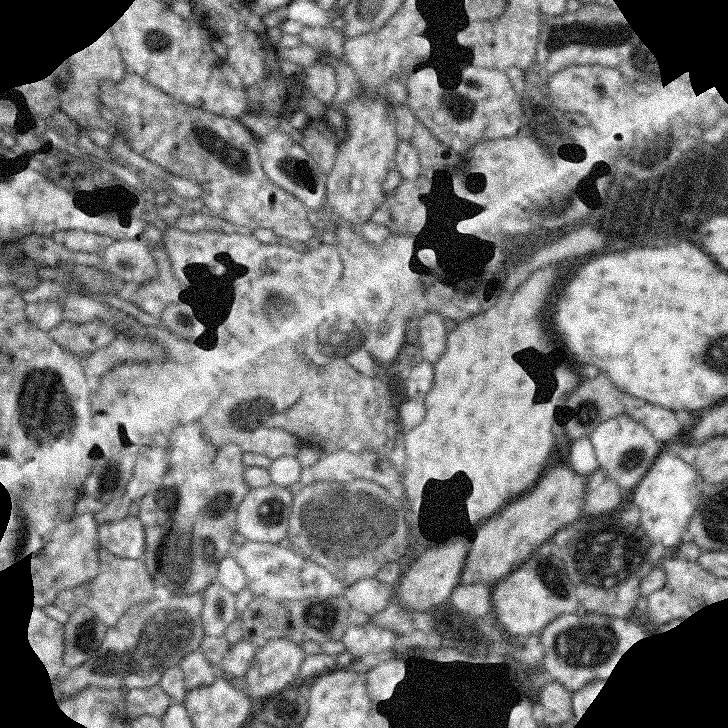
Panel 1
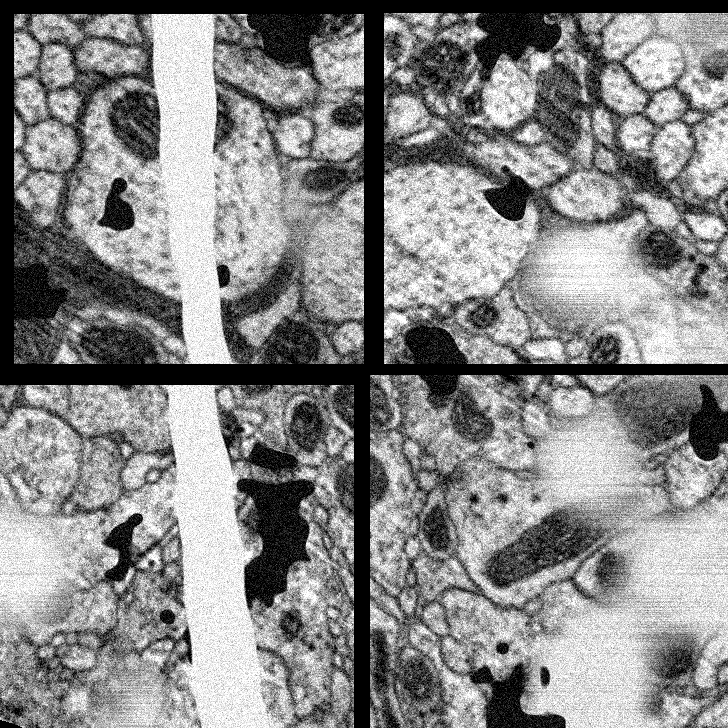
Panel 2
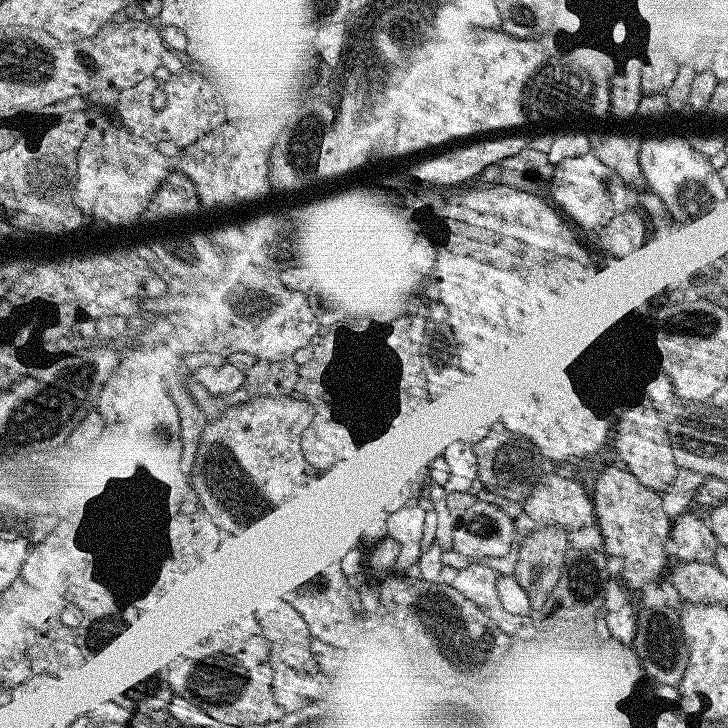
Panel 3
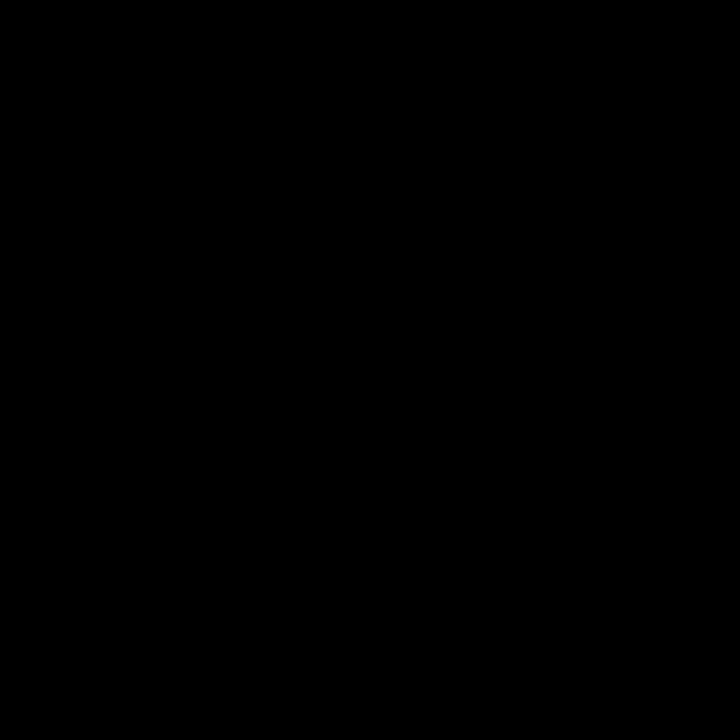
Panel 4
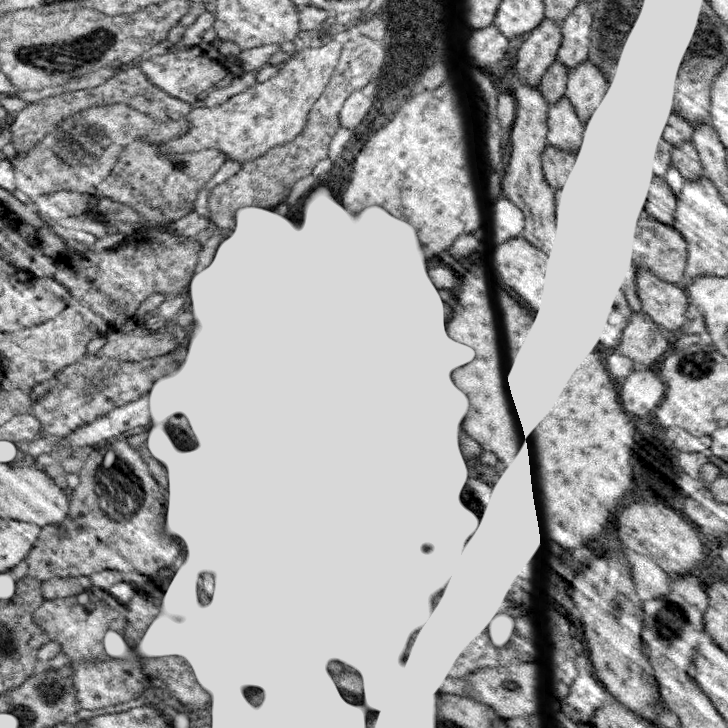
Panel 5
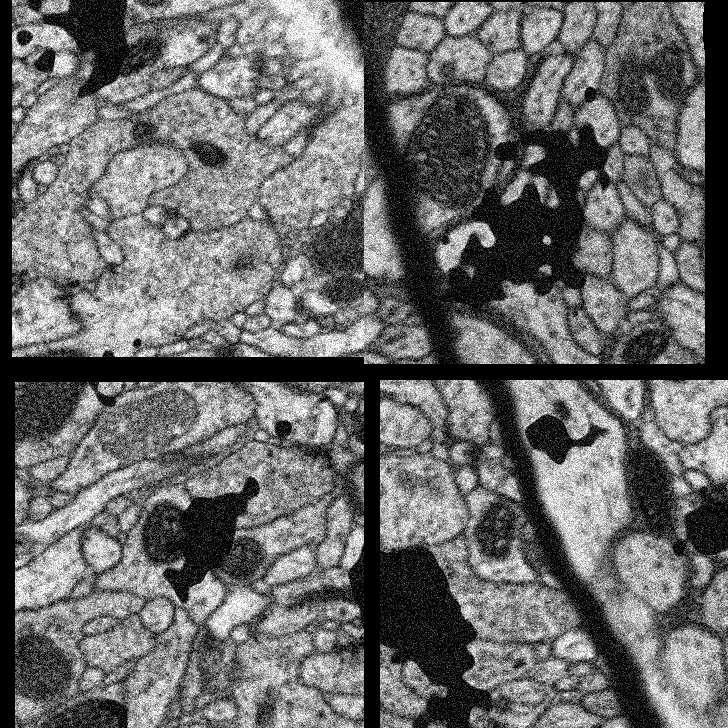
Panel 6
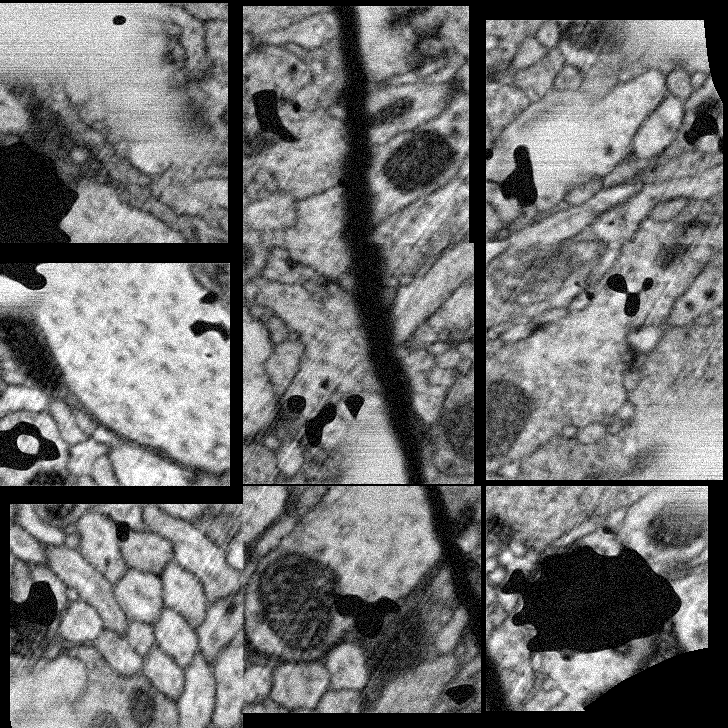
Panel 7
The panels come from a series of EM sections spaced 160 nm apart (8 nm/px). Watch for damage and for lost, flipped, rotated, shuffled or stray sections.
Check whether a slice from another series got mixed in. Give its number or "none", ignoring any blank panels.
none

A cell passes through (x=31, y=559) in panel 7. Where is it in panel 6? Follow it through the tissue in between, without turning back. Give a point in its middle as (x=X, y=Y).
(x=688, y=258)

